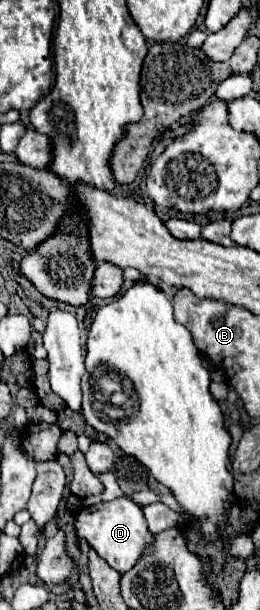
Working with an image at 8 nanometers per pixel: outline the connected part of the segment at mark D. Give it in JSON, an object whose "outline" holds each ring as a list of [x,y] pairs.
{"outline":[[[127,496],[117,498],[113,502],[99,502],[89,508],[79,510],[75,526],[77,526],[77,536],[87,540],[89,546],[101,558],[107,558],[107,564],[121,574],[131,570],[155,540],[153,532],[147,528],[147,520],[145,520],[141,508],[137,504],[133,504]]]}

